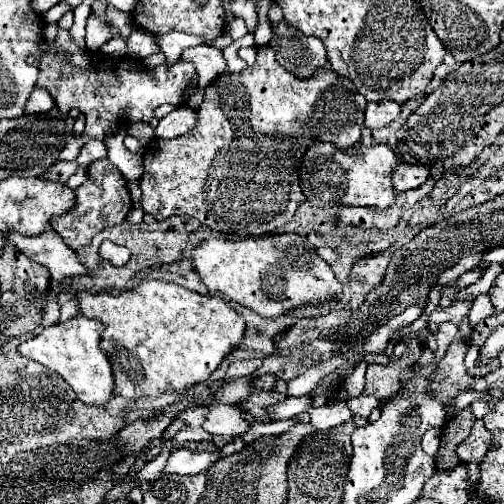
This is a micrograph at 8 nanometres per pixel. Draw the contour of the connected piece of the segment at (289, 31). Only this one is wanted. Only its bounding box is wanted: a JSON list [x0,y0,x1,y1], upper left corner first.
[272,21,330,79]

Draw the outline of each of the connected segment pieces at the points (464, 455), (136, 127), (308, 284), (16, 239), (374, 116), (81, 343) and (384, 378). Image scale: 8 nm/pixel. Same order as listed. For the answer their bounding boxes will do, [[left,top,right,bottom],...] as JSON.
[[456,419,492,464],[128,123,154,147],[192,233,336,319],[6,229,88,281],[364,101,400,129],[18,315,114,405],[364,339,422,397]]

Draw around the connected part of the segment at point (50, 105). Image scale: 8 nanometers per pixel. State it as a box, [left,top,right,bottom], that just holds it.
[24,89,54,113]

